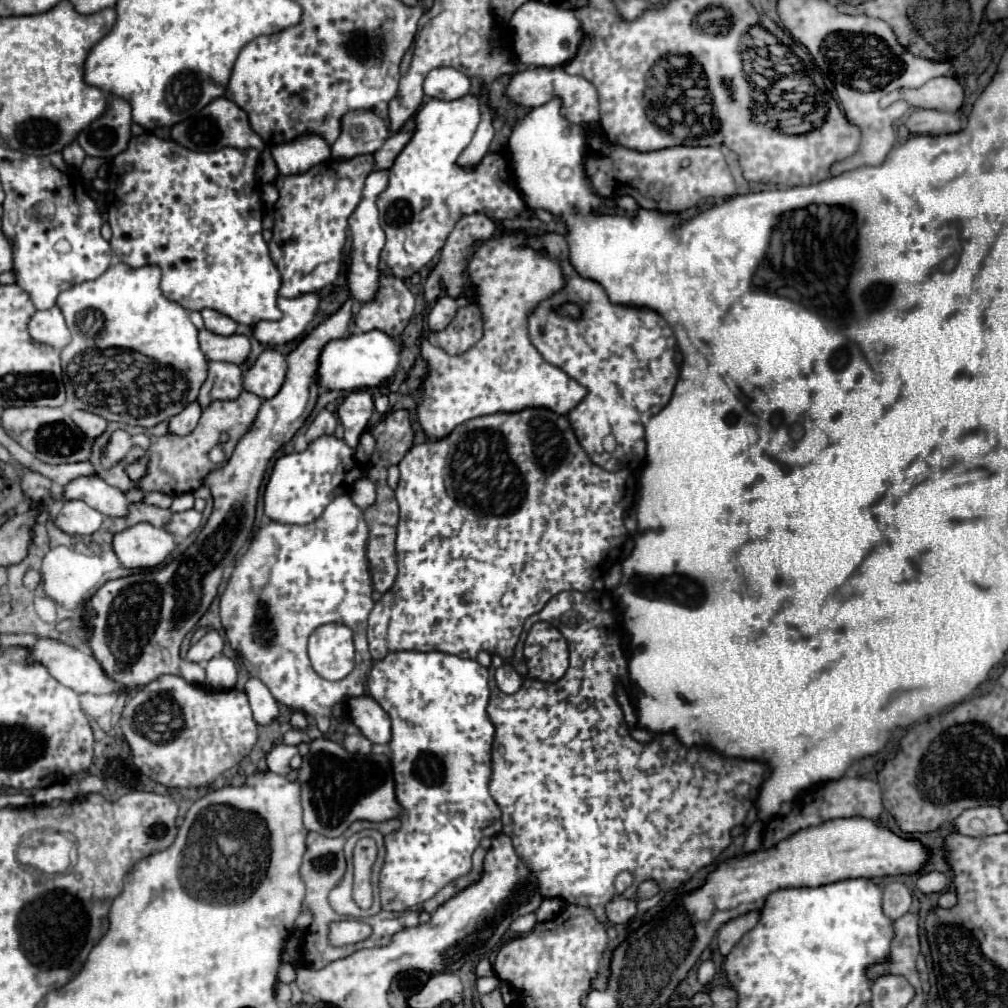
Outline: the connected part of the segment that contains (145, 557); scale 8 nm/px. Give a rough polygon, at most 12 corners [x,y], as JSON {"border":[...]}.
{"border":[[134,525],[114,537],[128,569],[164,563],[176,549],[164,527]]}

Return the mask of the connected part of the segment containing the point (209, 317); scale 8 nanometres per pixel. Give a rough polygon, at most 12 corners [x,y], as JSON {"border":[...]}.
{"border":[[202,309],[206,329],[234,335],[238,323],[214,309]]}

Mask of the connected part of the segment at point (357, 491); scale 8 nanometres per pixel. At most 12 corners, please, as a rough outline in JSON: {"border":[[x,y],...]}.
{"border":[[368,477],[352,485],[352,501],[366,509],[376,501],[376,487]]}

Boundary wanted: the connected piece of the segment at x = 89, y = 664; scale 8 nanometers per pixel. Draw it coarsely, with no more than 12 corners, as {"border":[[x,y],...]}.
{"border":[[38,639],[30,649],[76,693],[116,693],[88,647]]}

